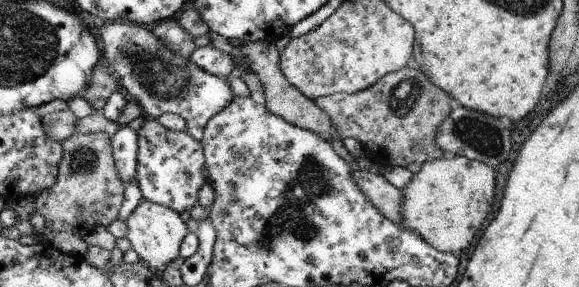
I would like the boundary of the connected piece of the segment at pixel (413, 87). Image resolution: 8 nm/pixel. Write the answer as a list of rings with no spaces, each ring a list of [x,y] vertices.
[[[411,65],[381,77],[376,83],[362,91],[347,94],[337,93],[315,99],[315,104],[331,117],[340,139],[353,137],[365,148],[367,157],[384,166],[402,166],[413,174],[418,173],[423,163],[442,158],[445,153],[435,142],[435,133],[441,121],[449,114],[454,105],[453,99]]]

